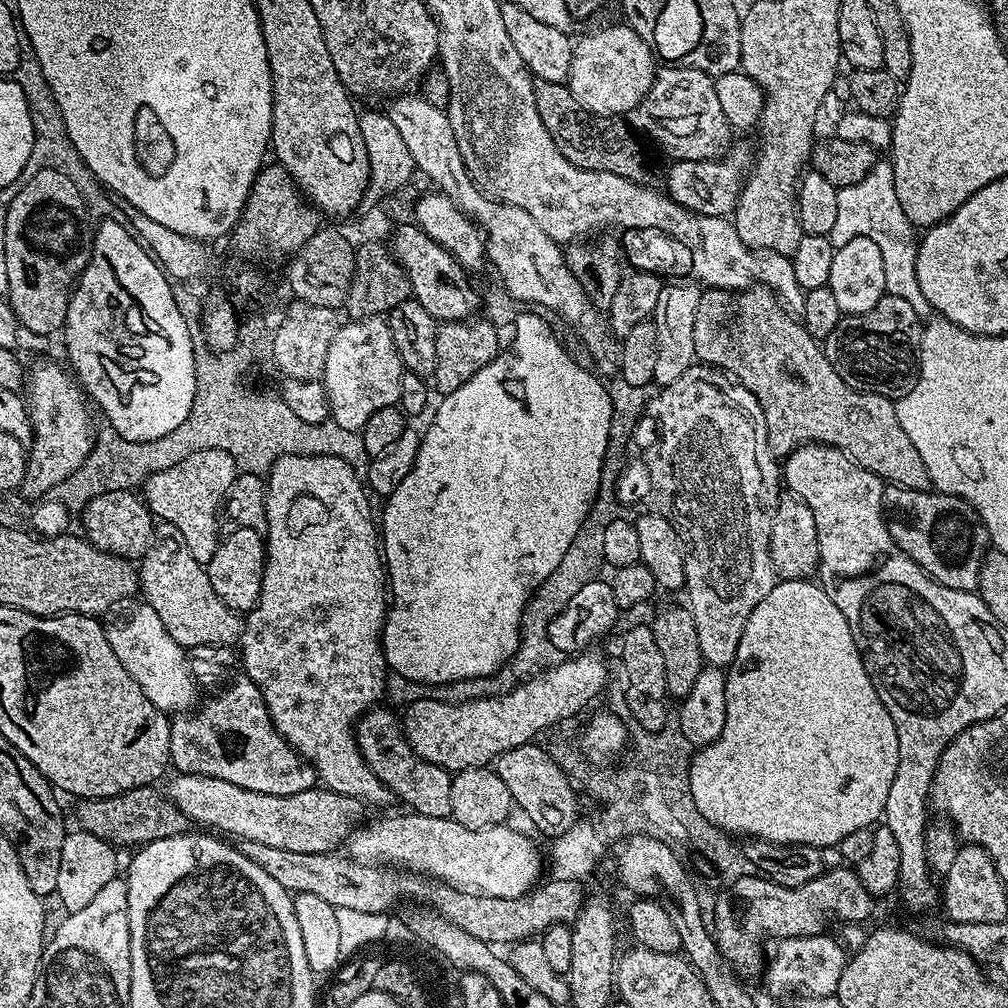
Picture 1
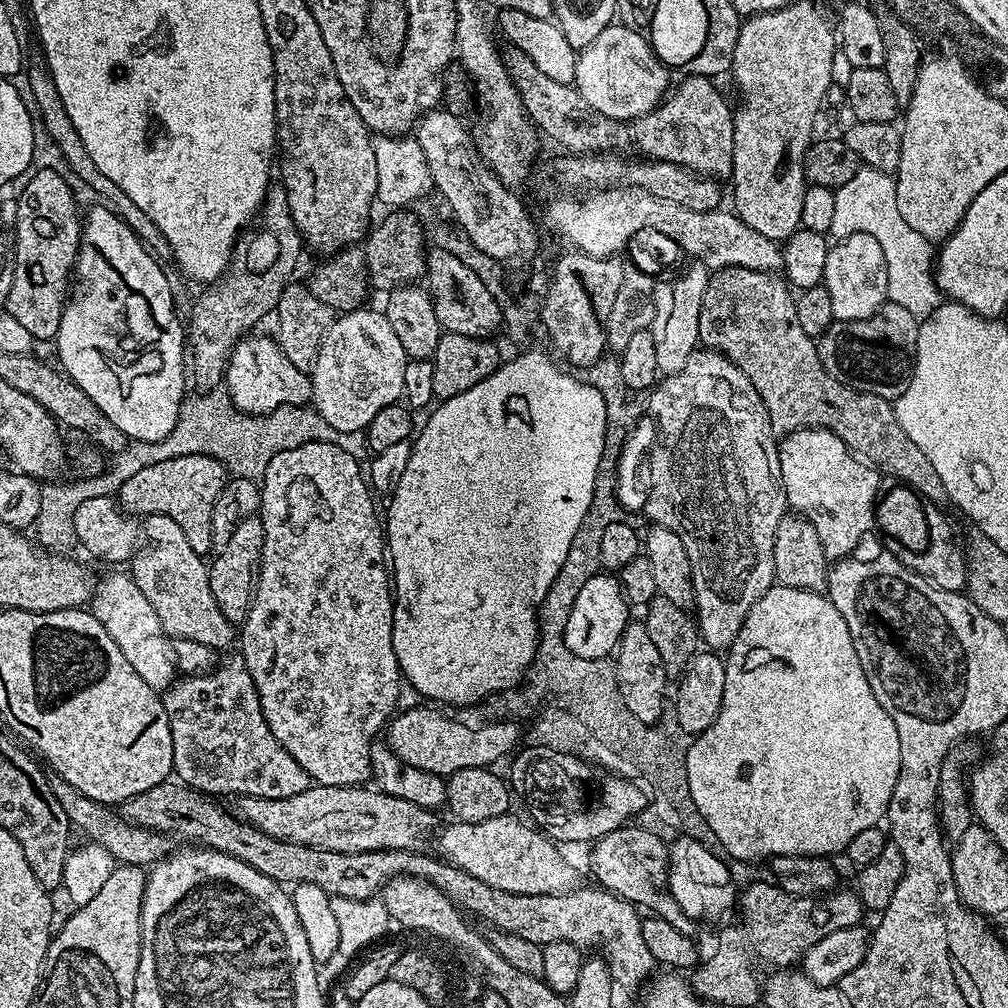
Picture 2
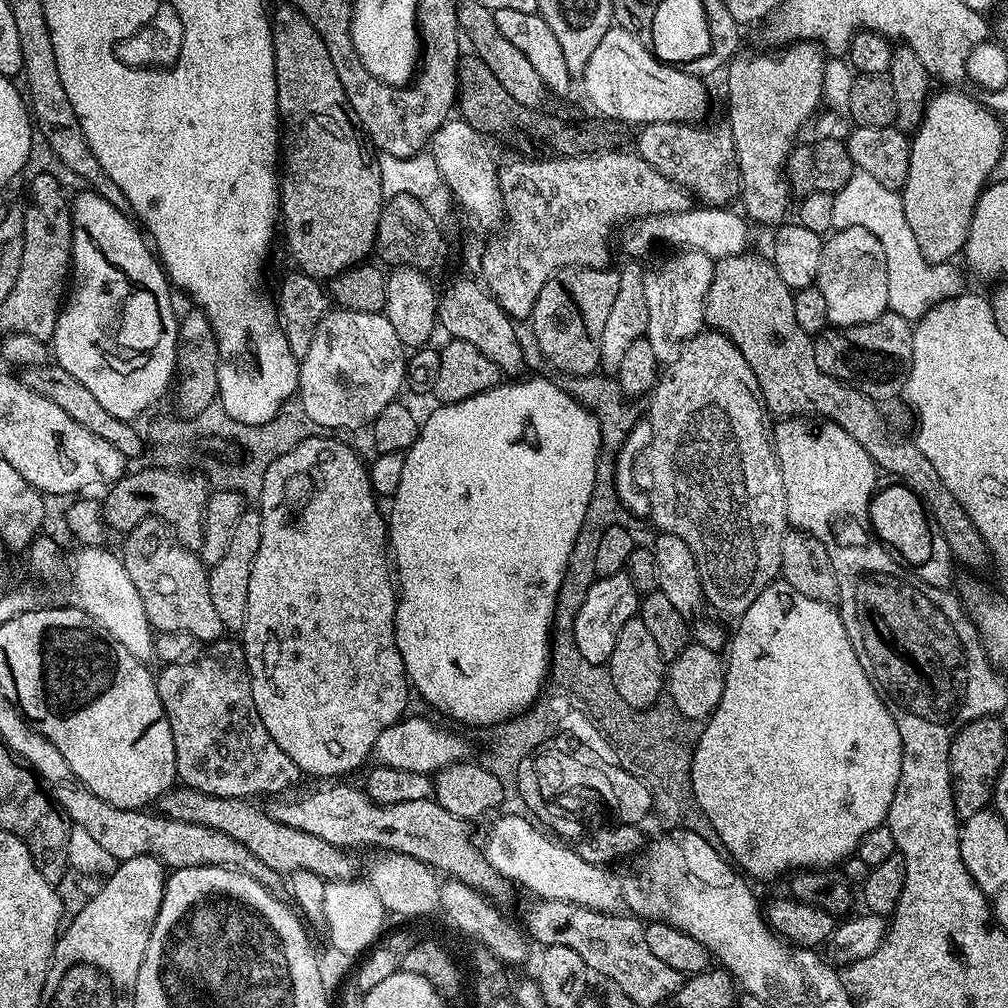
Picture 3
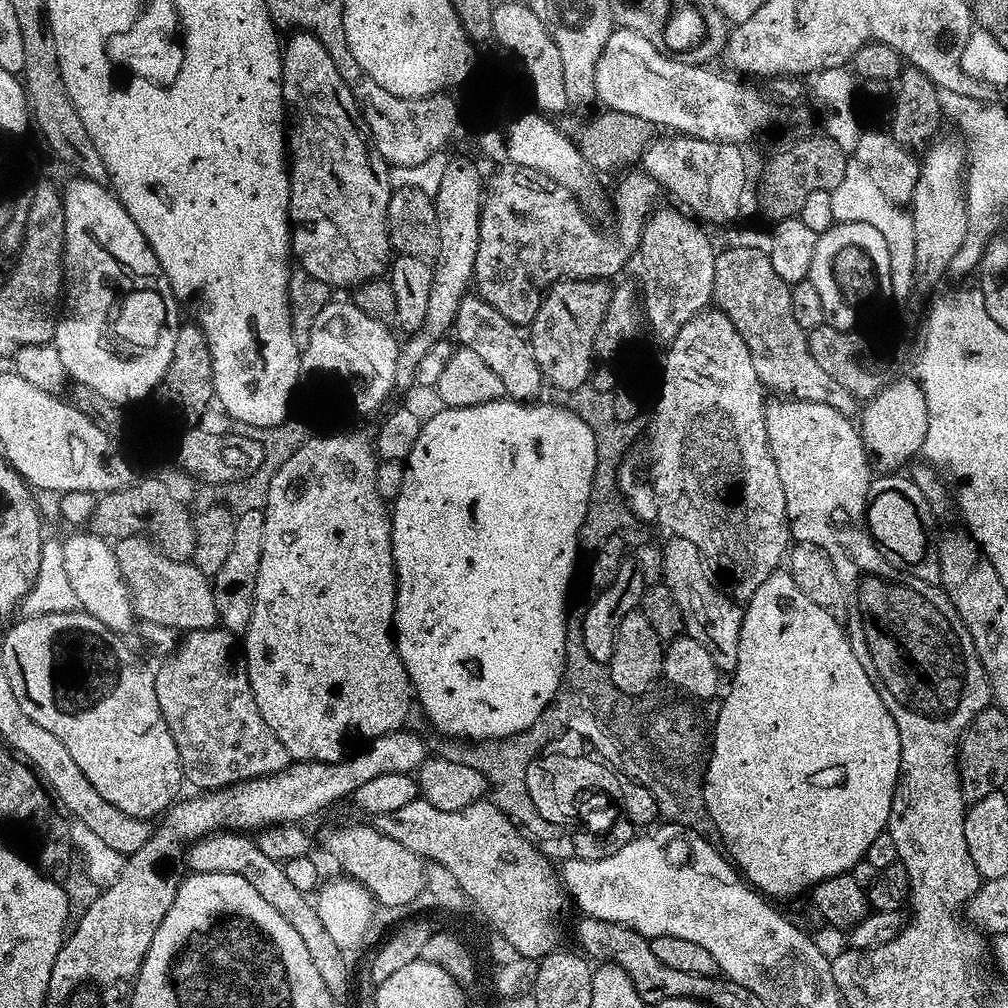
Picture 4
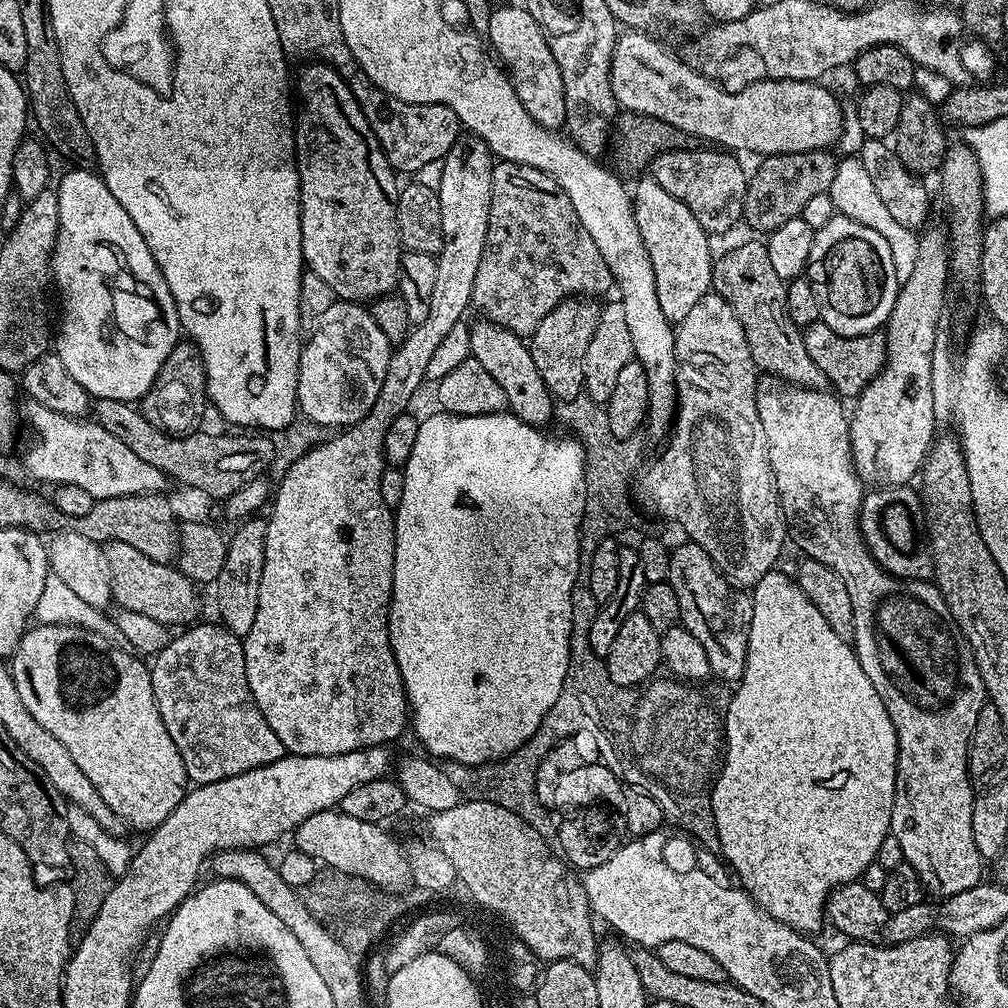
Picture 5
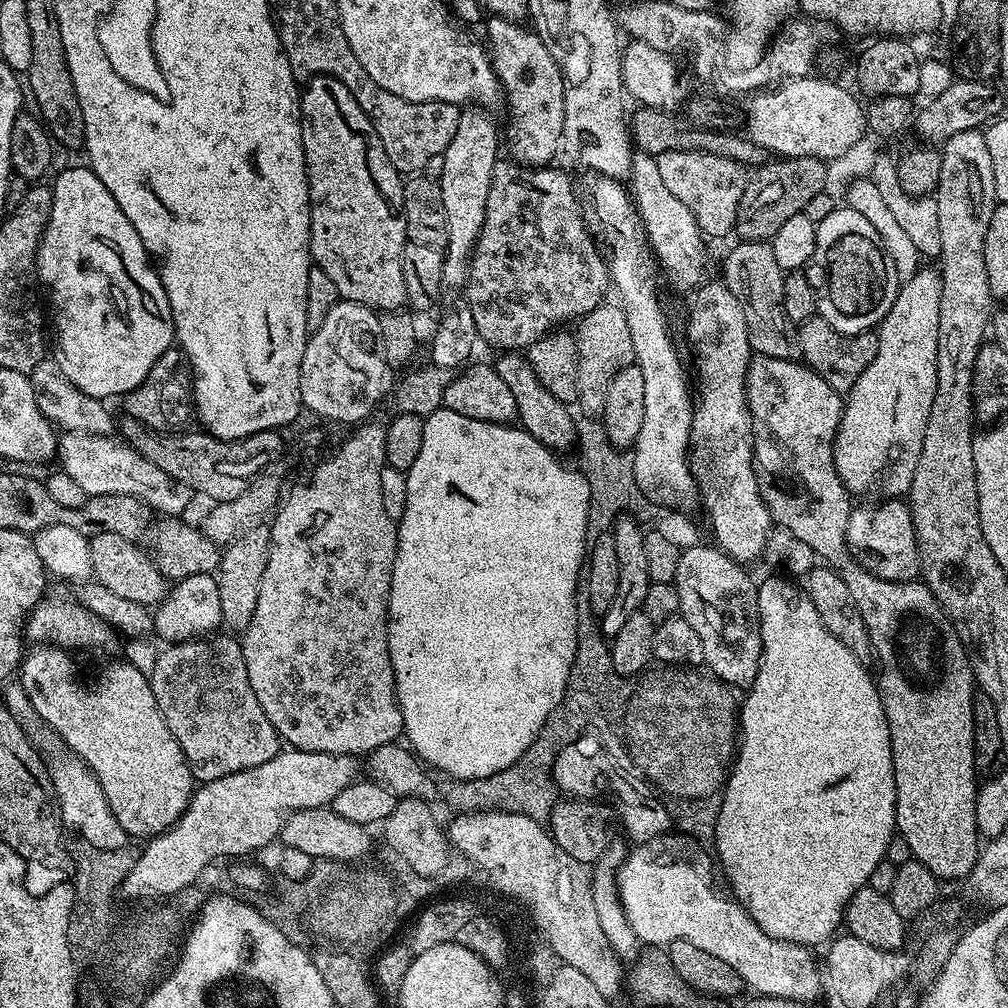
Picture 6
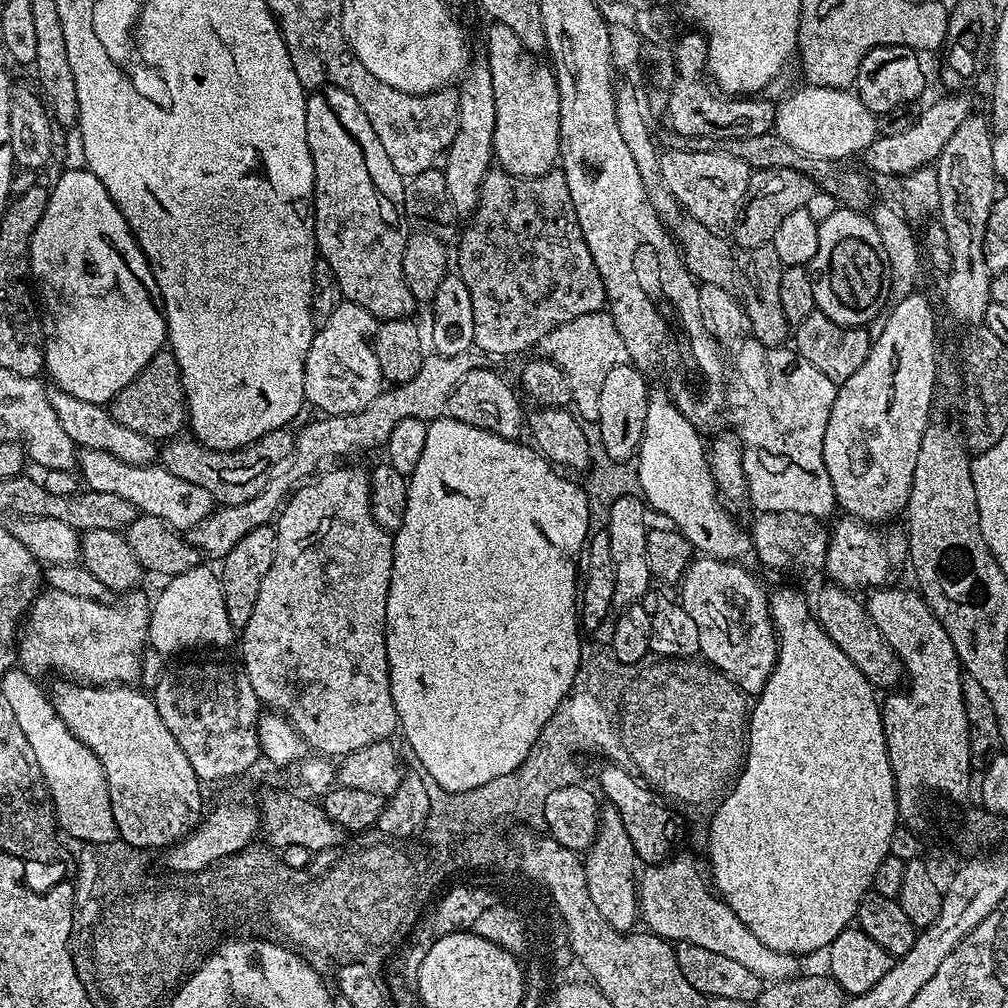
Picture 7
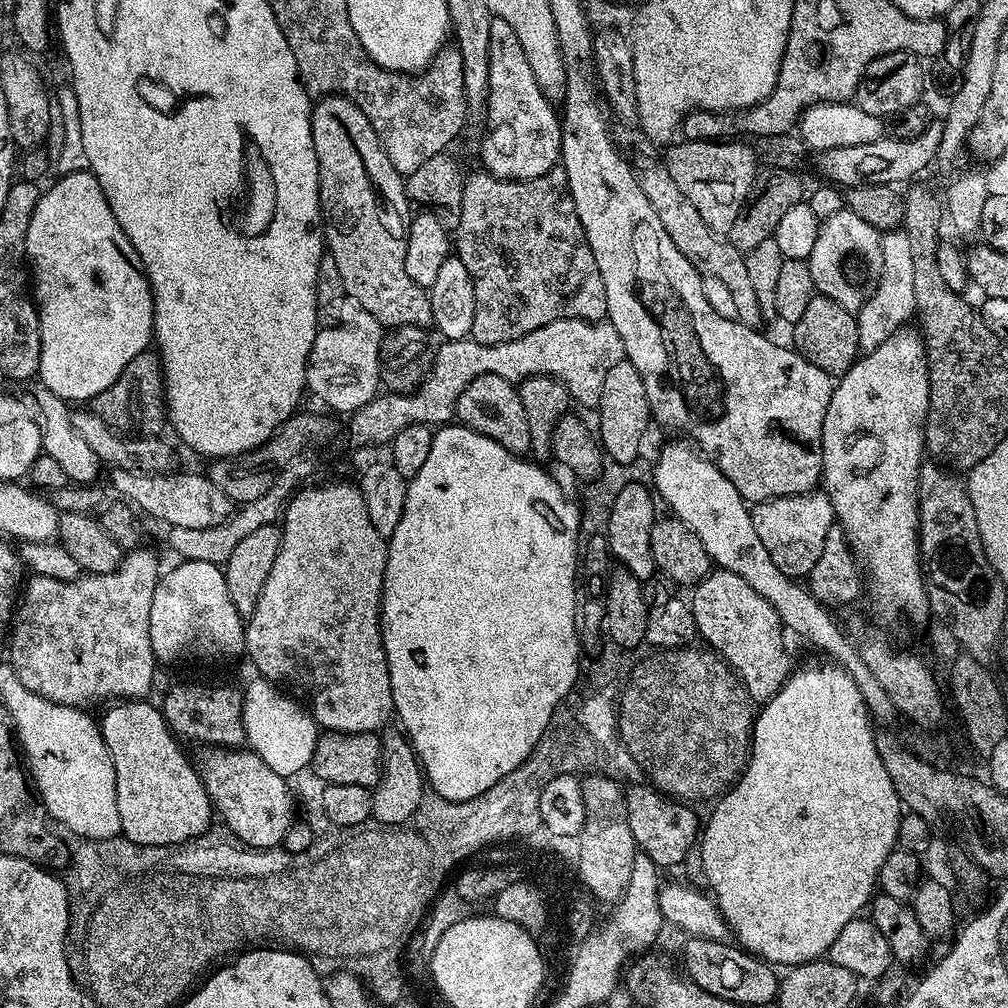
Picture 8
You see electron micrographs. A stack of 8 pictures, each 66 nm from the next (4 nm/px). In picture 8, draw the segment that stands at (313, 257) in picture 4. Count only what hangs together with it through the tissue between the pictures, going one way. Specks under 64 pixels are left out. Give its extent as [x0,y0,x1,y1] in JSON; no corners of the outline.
[312,96,432,329]

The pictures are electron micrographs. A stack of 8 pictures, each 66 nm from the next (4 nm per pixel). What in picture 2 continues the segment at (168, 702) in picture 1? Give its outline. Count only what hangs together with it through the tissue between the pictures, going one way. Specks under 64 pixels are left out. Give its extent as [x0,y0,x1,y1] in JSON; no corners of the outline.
[90,571,177,690]

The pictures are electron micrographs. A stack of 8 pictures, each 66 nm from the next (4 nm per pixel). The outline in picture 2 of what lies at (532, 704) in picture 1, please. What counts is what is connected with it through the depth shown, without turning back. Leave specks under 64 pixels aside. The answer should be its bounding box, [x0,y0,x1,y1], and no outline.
[386,706,522,778]

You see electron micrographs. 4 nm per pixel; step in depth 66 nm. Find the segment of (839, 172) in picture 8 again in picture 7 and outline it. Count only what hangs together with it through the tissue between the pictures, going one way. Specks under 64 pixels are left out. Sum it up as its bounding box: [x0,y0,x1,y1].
[862,94,974,178]

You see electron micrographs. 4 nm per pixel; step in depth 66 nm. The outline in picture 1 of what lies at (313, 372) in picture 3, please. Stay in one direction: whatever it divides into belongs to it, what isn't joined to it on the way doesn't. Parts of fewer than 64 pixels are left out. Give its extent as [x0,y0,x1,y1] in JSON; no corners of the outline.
[322,316,406,432]

